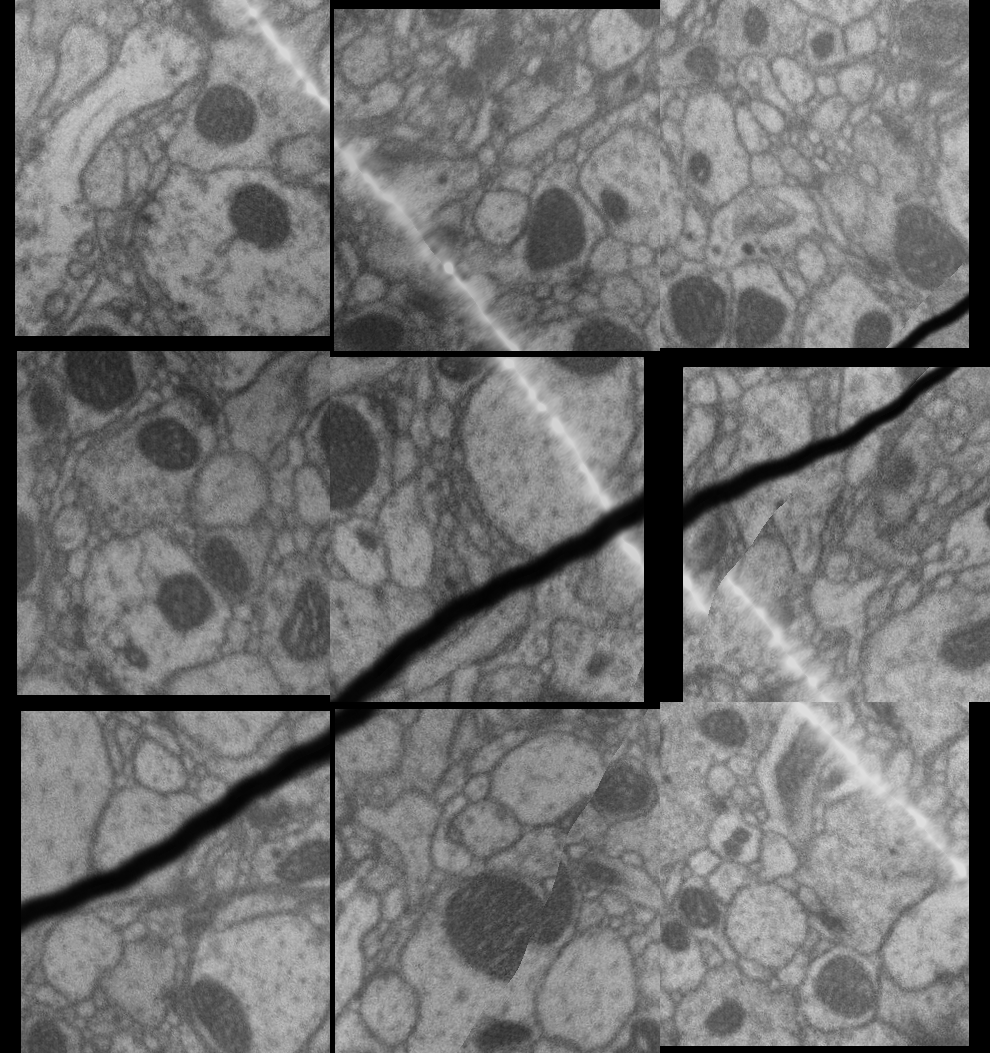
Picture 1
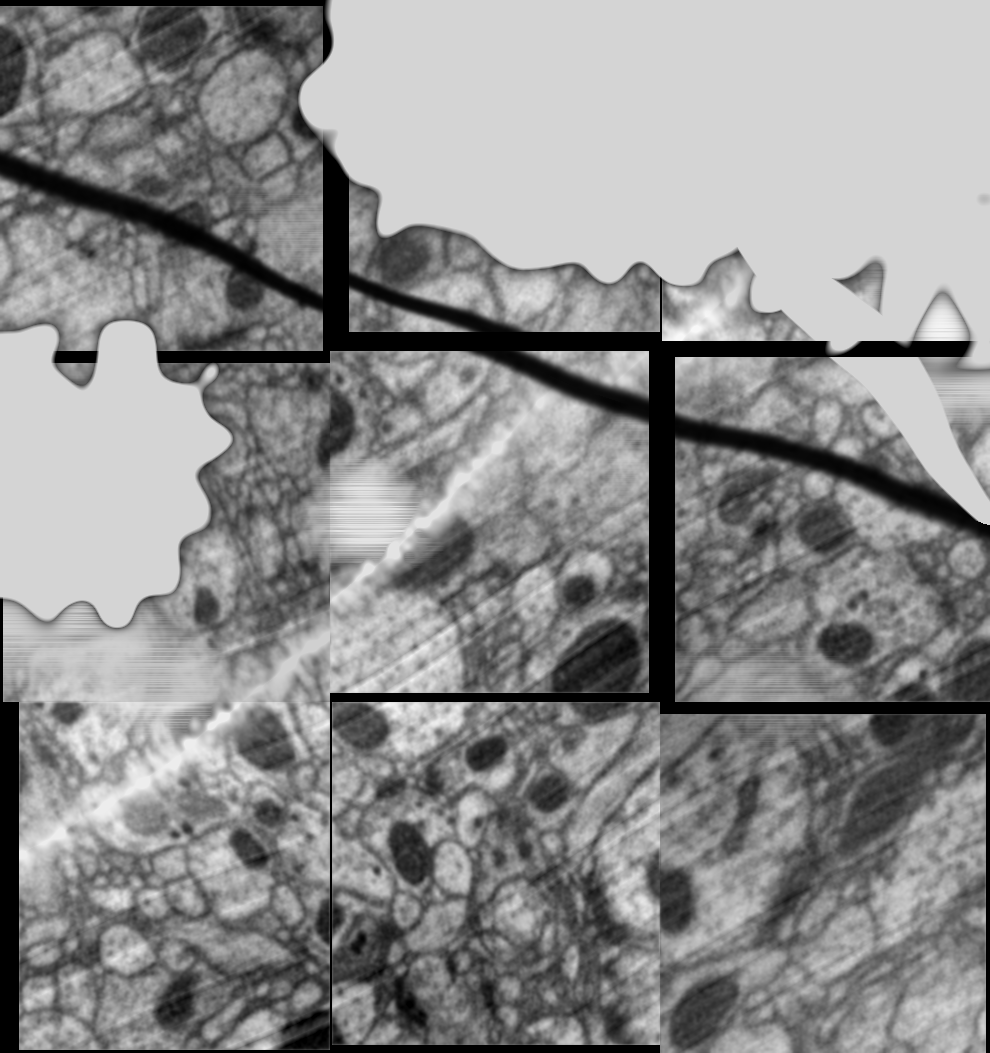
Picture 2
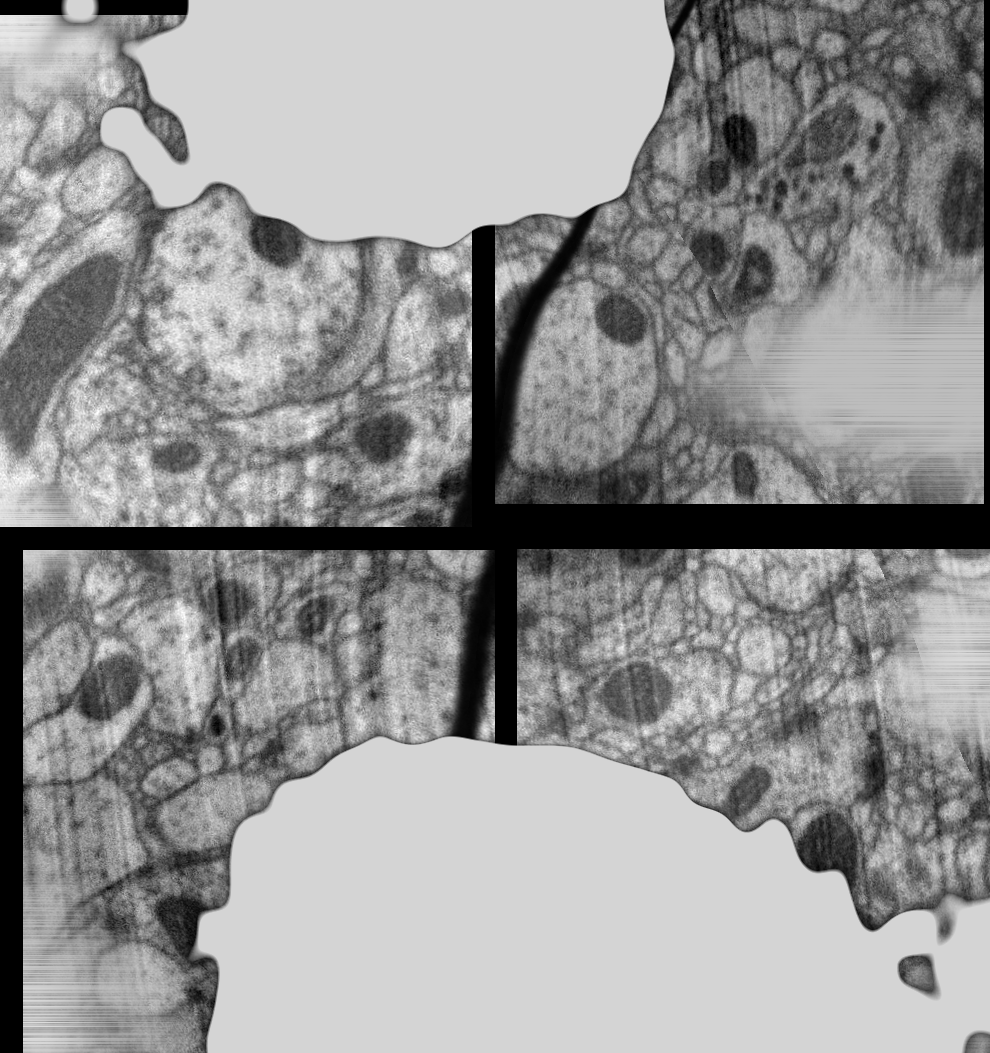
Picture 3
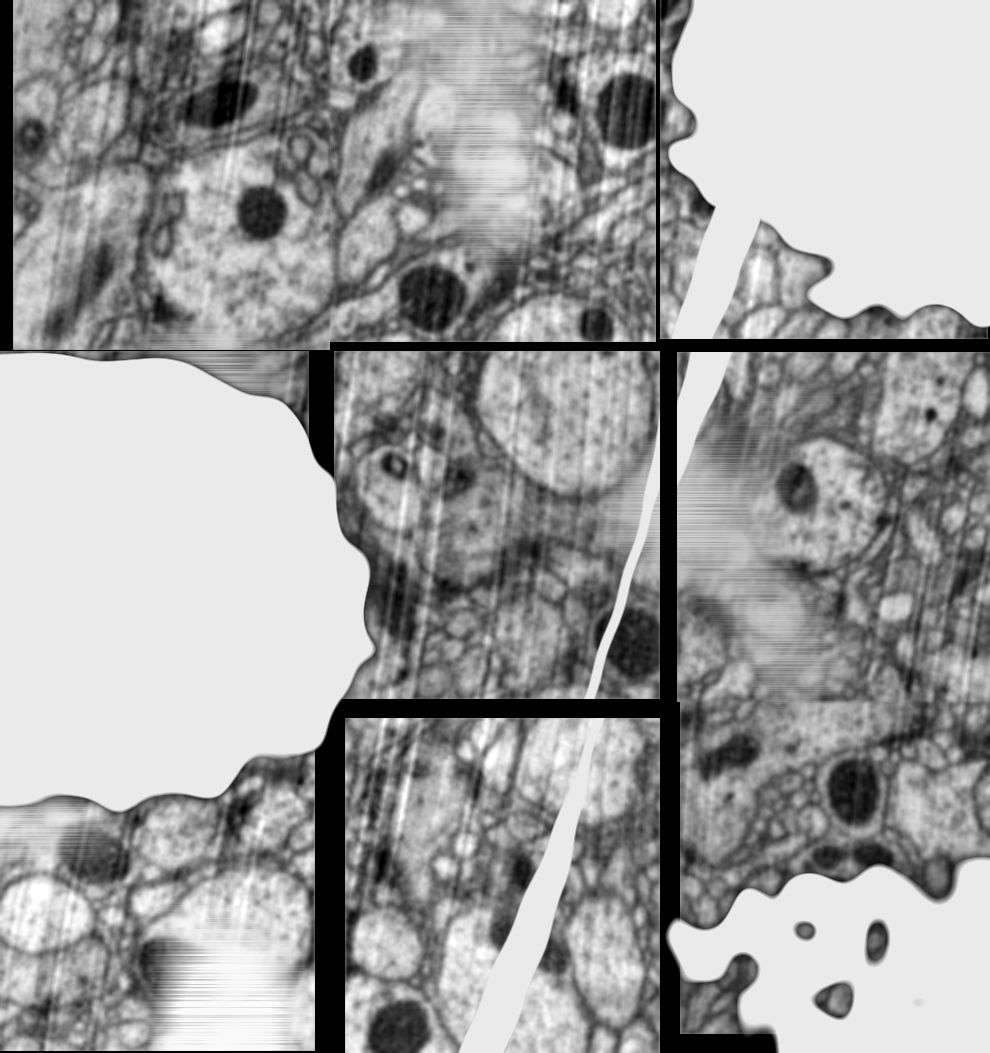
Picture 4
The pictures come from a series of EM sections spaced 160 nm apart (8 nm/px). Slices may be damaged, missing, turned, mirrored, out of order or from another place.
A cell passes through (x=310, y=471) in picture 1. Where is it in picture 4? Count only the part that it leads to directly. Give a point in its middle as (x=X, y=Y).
(x=286, y=391)

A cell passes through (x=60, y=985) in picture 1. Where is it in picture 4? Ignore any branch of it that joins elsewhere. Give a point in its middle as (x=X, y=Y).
(x=39, y=914)

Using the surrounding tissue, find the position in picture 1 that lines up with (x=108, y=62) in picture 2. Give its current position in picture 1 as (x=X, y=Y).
(x=900, y=965)

